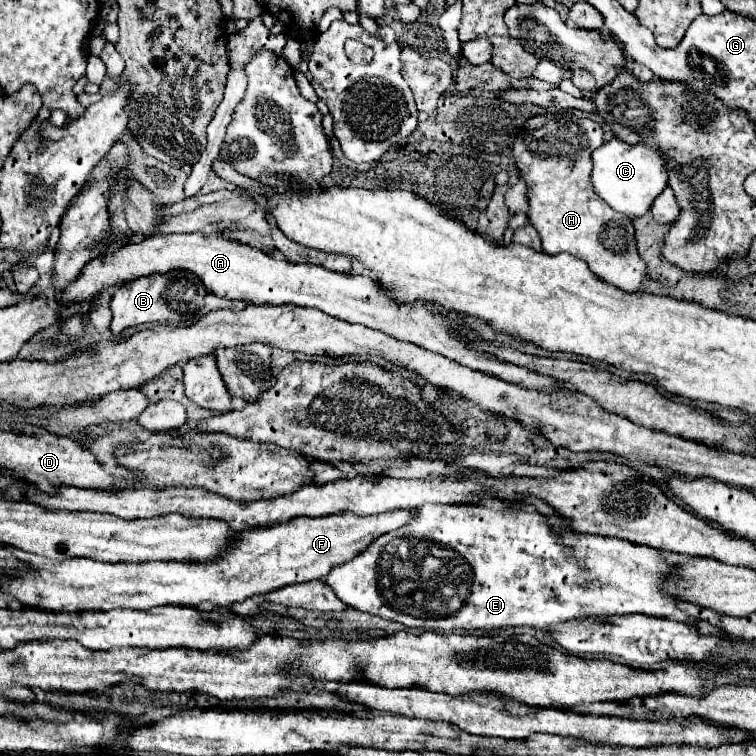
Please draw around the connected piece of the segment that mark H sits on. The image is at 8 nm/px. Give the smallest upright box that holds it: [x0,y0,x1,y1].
[513,114,649,292]

